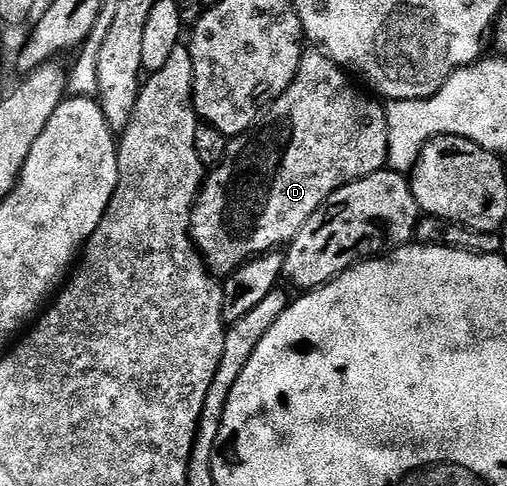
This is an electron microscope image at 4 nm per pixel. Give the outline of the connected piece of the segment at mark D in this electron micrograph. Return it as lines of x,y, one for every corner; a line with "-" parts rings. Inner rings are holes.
318,49
303,52
293,83
265,106
262,118
251,129
244,130
227,144
226,154
202,182
202,191
194,203
191,232
195,244
202,255
214,263
215,270
233,271
251,257
285,246
294,240
304,223
312,219
328,195
387,164
390,128
383,102
357,89
353,79
341,69
343,66
329,52
323,52

